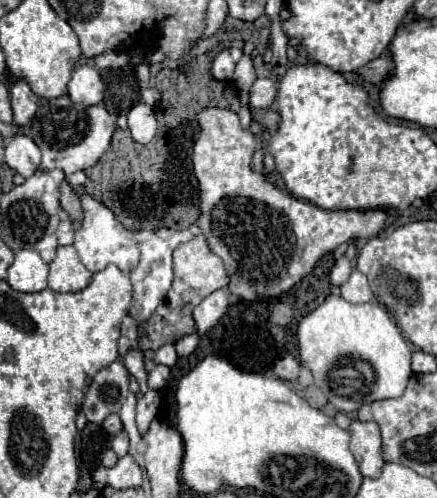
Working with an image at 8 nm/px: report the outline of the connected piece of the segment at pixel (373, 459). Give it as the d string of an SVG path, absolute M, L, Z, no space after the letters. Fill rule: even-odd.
M351 421L349 433L351 433L351 453L355 455L361 475L373 477L373 479L379 477L385 463L381 457L379 427L373 421L367 421L367 423Z

